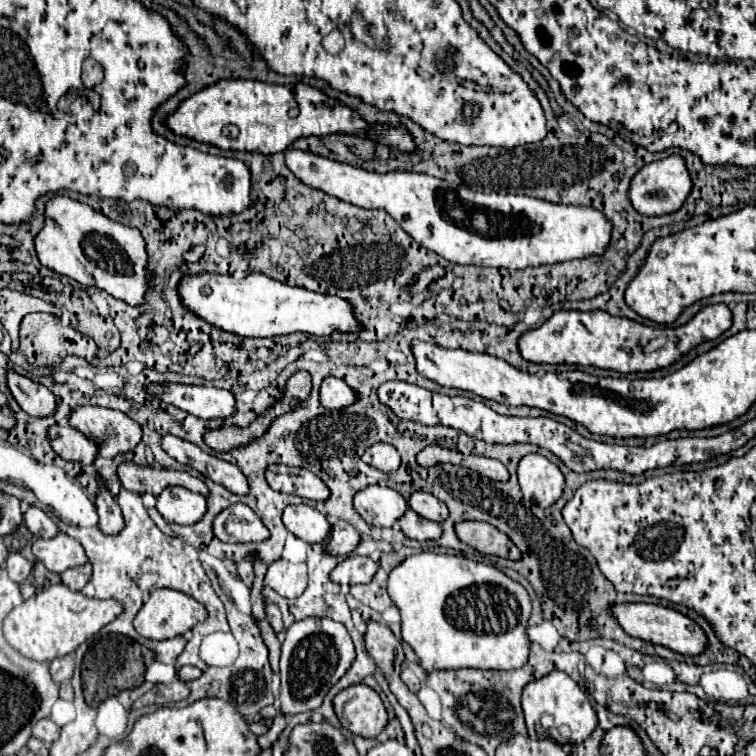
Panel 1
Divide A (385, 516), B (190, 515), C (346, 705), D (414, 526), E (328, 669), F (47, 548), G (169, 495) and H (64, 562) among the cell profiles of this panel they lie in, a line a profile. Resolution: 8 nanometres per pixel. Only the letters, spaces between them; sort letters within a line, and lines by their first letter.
A
B G
C
D
E
F H

